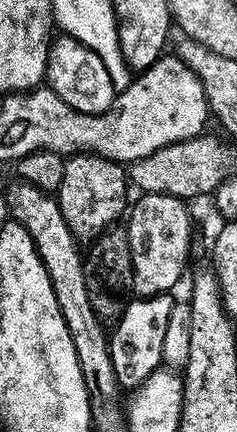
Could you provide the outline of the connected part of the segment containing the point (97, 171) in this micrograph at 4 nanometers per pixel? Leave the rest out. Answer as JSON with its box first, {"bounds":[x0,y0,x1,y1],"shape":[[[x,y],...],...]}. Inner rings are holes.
{"bounds":[55,152,127,243],"shape":[[[84,152],[65,158],[63,180],[55,191],[55,197],[63,220],[78,243],[92,242],[110,229],[120,219],[117,217],[121,213],[121,217],[126,213],[125,186],[127,187],[127,170],[122,163]]]}

